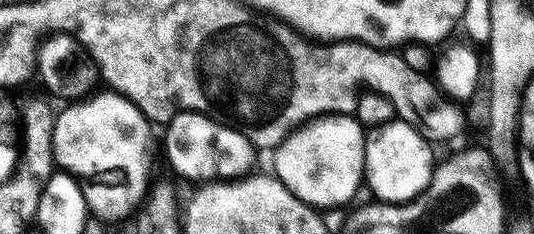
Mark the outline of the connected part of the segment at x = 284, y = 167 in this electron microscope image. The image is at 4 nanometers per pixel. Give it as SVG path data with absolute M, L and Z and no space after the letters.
M326 114L291 129L272 151L272 173L308 206L341 206L363 186L366 131L356 117Z

